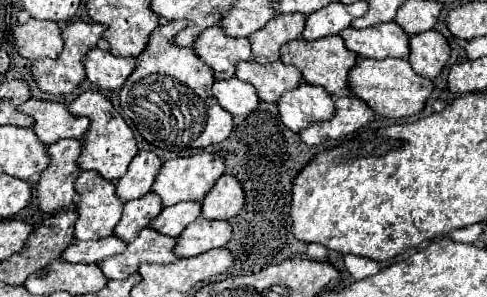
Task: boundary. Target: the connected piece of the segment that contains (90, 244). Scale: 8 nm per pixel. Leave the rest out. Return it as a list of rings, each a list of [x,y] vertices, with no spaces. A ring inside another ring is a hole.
[[[110,235],[106,239],[98,241],[74,241],[62,255],[68,263],[100,263],[100,259],[120,255],[124,251],[122,239],[116,239],[116,235]]]

